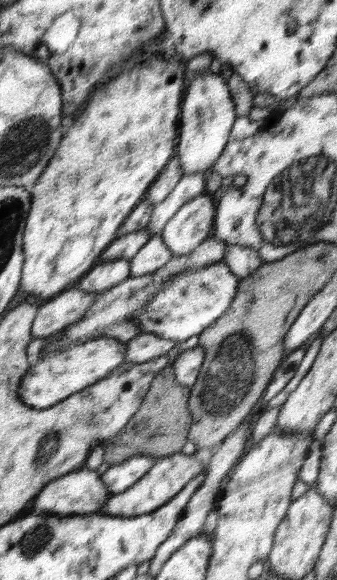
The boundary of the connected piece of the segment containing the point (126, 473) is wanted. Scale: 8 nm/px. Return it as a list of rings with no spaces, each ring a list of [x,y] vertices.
[[[145,455],[127,458],[124,462],[110,466],[100,479],[104,480],[105,487],[112,494],[121,493],[139,481],[155,465],[156,460]]]

